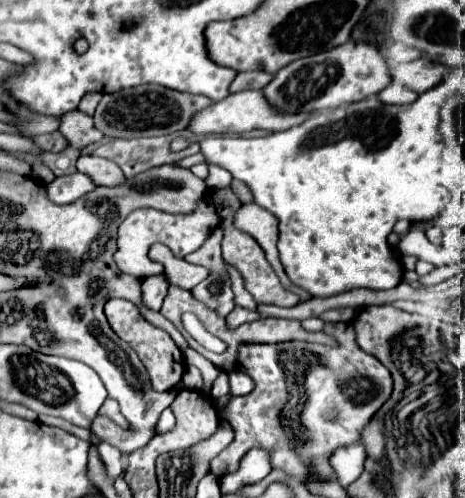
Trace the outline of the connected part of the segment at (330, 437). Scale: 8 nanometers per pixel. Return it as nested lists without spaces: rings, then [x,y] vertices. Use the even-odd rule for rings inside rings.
[[[325,323],[325,333],[335,335],[339,347],[327,347],[319,343],[305,341],[289,341],[277,345],[245,345],[239,349],[239,367],[255,381],[255,391],[245,397],[233,397],[221,411],[235,431],[233,443],[223,449],[211,461],[211,473],[221,477],[233,473],[239,467],[241,457],[251,447],[265,447],[271,455],[271,463],[277,469],[283,469],[287,475],[305,481],[311,471],[319,473],[325,479],[335,477],[329,455],[339,445],[357,443],[361,437],[361,429],[369,423],[369,419],[379,411],[379,407],[389,399],[393,381],[389,371],[369,353],[359,351],[355,343],[355,329],[351,323]]]

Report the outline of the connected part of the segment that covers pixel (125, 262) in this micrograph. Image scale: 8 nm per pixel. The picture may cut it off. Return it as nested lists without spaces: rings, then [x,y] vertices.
[[[207,195],[199,207],[195,209],[195,213],[191,215],[169,215],[157,209],[137,209],[133,211],[121,225],[117,231],[117,253],[115,253],[115,263],[123,273],[135,275],[139,279],[151,277],[161,273],[163,265],[157,261],[149,259],[149,247],[153,243],[163,243],[167,245],[177,257],[185,257],[189,253],[193,253],[195,249],[199,249],[203,245],[203,241],[209,237],[209,233],[219,225],[219,213],[211,201],[211,195]]]

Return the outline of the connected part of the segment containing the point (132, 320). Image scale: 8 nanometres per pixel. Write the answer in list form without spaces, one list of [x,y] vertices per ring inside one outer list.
[[[109,299],[105,303],[105,315],[111,323],[111,329],[139,353],[139,359],[145,363],[151,383],[157,391],[173,389],[173,383],[181,381],[181,375],[183,375],[181,351],[177,351],[177,345],[173,343],[173,339],[165,331],[155,329],[151,323],[147,323],[133,303],[127,303],[125,299]]]

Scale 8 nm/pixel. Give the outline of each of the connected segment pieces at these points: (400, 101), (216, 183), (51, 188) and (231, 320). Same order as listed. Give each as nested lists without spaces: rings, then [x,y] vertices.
[[[389,83],[381,93],[379,93],[379,99],[383,103],[391,103],[391,105],[407,105],[415,99],[417,95],[413,91],[409,91],[407,87],[399,85],[399,83]]]
[[[210,165],[209,175],[205,180],[206,186],[209,190],[219,191],[220,189],[225,189],[231,185],[231,173],[221,169],[220,166]]]
[[[73,173],[67,177],[57,177],[53,183],[45,183],[45,189],[49,193],[49,199],[55,203],[73,203],[75,199],[87,195],[91,189],[95,189],[95,183],[91,181],[89,175],[83,173]]]
[[[235,307],[229,315],[227,315],[227,325],[235,327],[241,325],[243,322],[255,321],[259,318],[260,314],[257,310],[248,310],[245,307]]]

